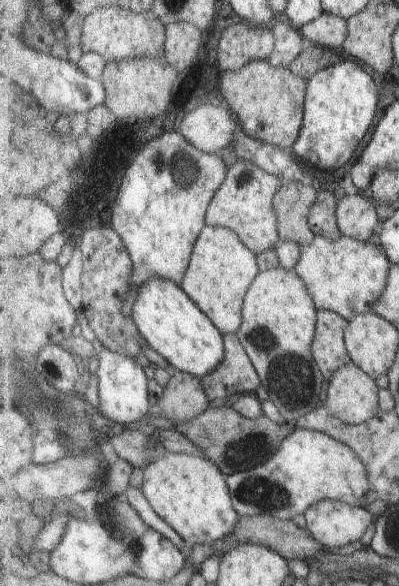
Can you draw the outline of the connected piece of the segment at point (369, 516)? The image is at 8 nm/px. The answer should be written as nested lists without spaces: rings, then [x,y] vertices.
[[[324,500],[305,515],[308,528],[326,548],[340,548],[362,540],[378,517],[368,507],[356,507],[344,501]]]

